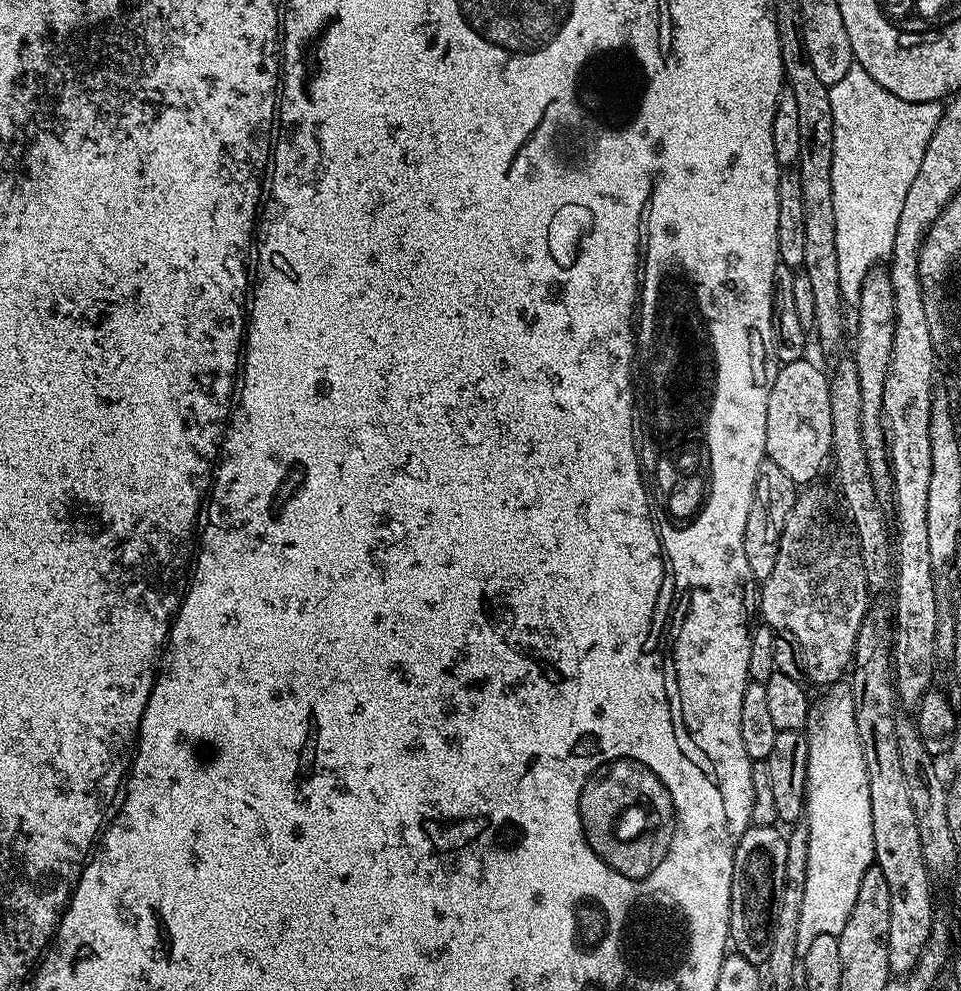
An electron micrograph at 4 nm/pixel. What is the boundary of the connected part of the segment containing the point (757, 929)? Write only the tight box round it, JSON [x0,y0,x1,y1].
[728,826,788,966]

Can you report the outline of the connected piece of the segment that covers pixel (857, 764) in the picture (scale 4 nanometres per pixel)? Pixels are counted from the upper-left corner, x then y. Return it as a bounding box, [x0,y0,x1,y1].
[797,682,874,953]

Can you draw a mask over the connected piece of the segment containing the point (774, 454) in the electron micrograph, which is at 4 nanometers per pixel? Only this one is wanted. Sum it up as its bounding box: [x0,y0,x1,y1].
[765,358,832,486]

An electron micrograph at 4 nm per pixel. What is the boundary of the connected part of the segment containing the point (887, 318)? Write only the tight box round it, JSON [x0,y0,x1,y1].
[854,270,894,498]

